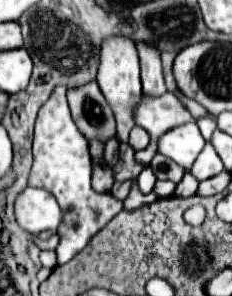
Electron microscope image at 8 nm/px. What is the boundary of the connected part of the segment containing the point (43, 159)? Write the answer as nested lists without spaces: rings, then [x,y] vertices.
[[[57,85],[45,105],[39,109],[35,121],[35,139],[33,139],[33,167],[29,173],[29,185],[41,187],[53,193],[57,203],[61,205],[63,219],[57,227],[59,245],[57,245],[57,263],[63,265],[71,261],[81,249],[85,249],[87,241],[103,229],[109,219],[113,219],[121,209],[123,203],[117,201],[109,193],[95,193],[91,189],[91,157],[87,139],[79,133],[77,125],[71,119],[65,87]]]

